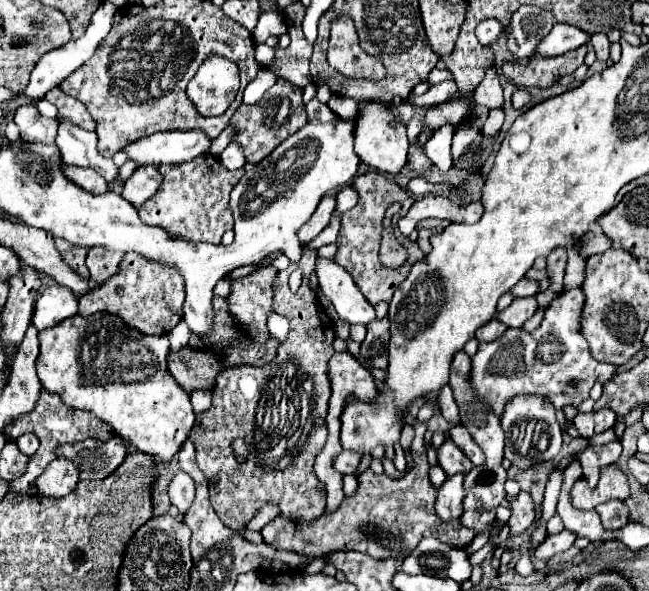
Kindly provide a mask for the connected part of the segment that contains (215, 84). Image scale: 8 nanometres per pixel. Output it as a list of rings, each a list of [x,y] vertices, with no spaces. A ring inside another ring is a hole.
[[[206,58],[194,78],[188,82],[188,96],[204,116],[224,114],[240,88],[238,66],[226,58]]]

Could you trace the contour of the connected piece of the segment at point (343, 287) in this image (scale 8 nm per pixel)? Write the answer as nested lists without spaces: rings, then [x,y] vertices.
[[[318,256],[316,276],[322,294],[330,300],[338,318],[346,320],[348,324],[362,324],[362,326],[368,326],[372,320],[376,320],[374,306],[362,296],[352,276],[336,260]]]

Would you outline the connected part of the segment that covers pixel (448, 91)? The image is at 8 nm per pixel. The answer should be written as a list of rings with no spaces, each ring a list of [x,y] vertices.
[[[444,80],[444,82],[440,82],[440,84],[436,84],[436,86],[430,86],[426,94],[416,96],[416,98],[412,98],[412,100],[414,100],[414,104],[428,104],[428,106],[430,106],[430,104],[440,104],[442,100],[450,98],[456,90],[458,90],[458,88],[456,88],[454,80]]]

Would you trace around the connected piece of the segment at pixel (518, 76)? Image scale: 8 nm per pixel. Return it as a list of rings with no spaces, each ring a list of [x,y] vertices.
[[[580,46],[562,56],[552,56],[552,58],[534,56],[530,58],[528,68],[516,68],[510,64],[504,64],[504,74],[516,84],[552,86],[560,76],[572,74],[584,62],[586,50],[588,50],[586,46]]]

